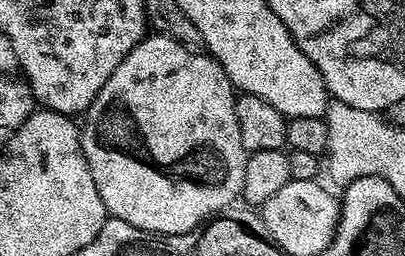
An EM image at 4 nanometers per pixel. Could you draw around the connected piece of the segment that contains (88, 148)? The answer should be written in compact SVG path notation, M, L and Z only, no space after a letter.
M151 33L144 37L125 57L125 61L121 61L121 65L113 69L113 77L109 77L109 81L101 85L101 93L97 93L93 105L85 113L82 120L84 123L81 123L83 156L89 165L89 173L93 173L93 185L97 185L97 193L101 193L101 201L108 216L129 221L129 225L137 225L137 229L152 231L155 235L183 235L187 231L196 230L200 225L206 224L211 216L232 206L243 190L249 154L241 145L241 129L237 129L236 98L236 88L232 87L225 69L221 69L221 65L212 55L186 47L168 35Z

